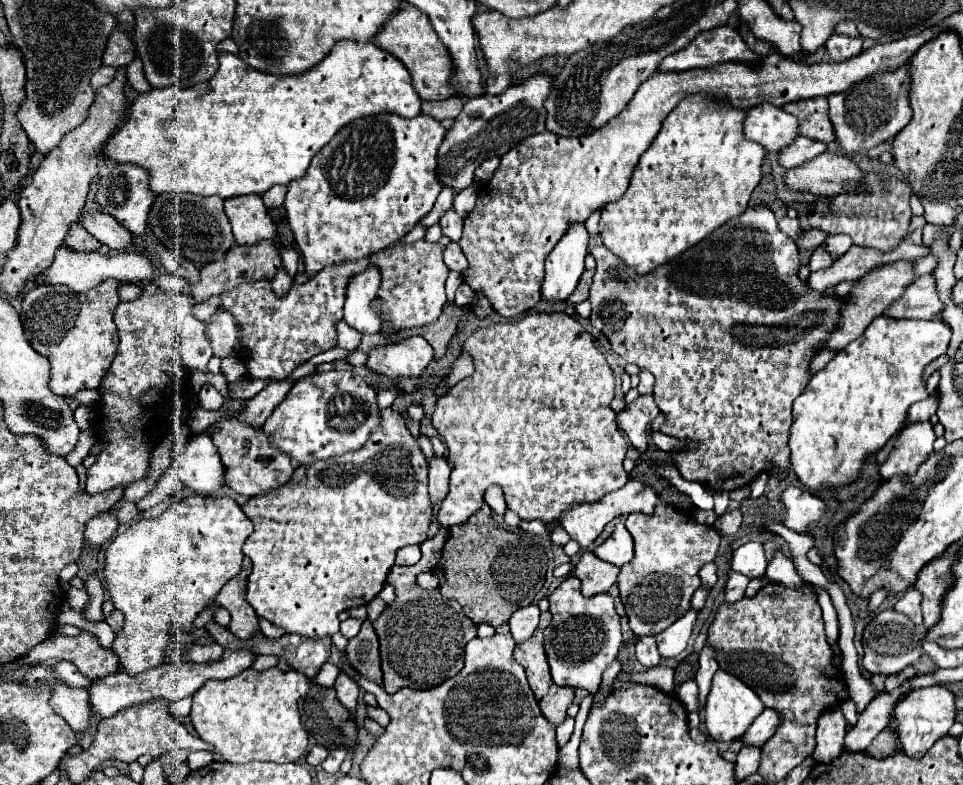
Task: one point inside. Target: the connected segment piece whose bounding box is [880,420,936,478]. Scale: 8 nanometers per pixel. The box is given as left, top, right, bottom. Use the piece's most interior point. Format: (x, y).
(913, 445)

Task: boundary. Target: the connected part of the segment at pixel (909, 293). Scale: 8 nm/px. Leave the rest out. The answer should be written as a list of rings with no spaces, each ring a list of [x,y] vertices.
[[[926,274],[914,280],[900,298],[896,298],[886,310],[888,318],[910,318],[910,320],[932,320],[942,310],[938,300],[934,276]]]

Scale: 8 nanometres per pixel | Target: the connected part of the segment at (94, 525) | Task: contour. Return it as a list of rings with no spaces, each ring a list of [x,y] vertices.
[[[102,512],[86,524],[86,542],[92,548],[102,546],[118,528],[118,520],[112,512]]]

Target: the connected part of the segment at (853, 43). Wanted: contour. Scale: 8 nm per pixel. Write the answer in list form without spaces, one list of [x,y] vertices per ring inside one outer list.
[[[832,34],[826,42],[826,50],[830,54],[830,58],[834,62],[842,62],[848,58],[854,58],[862,52],[862,38],[850,38],[850,36],[842,36],[842,34]]]

